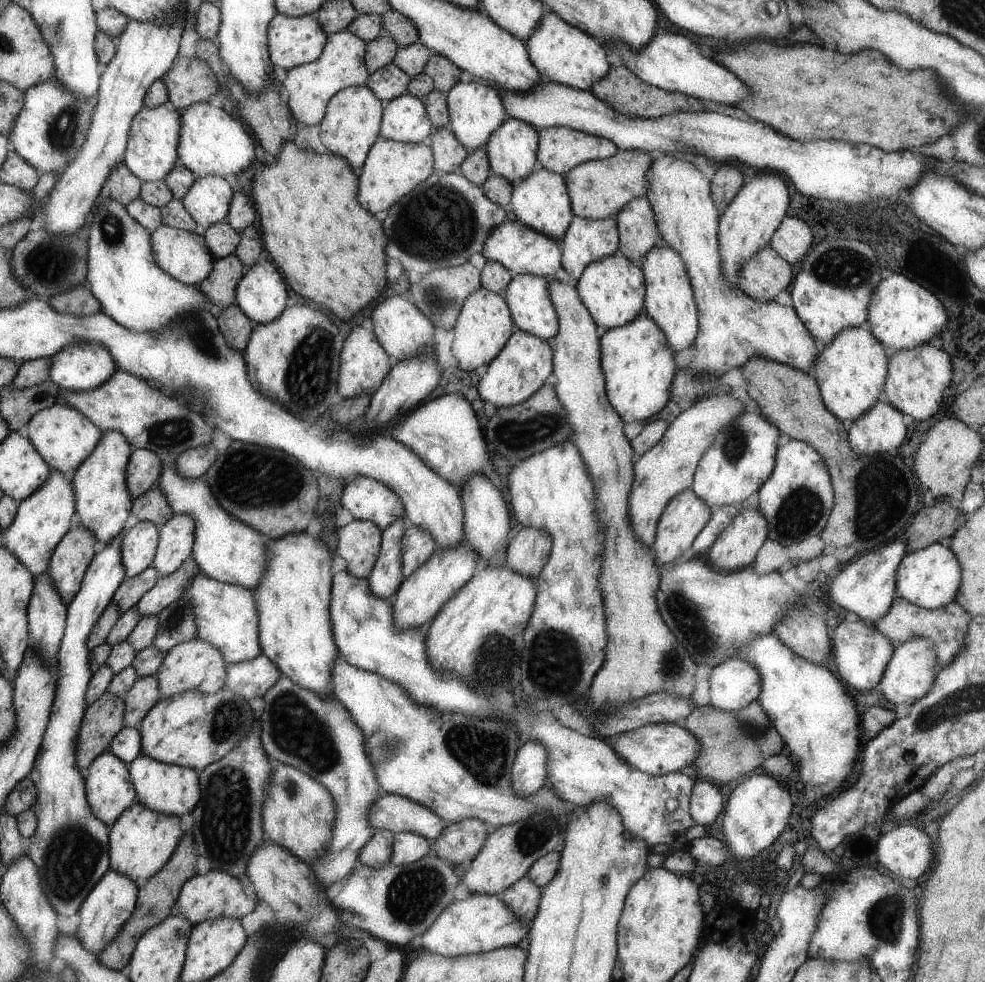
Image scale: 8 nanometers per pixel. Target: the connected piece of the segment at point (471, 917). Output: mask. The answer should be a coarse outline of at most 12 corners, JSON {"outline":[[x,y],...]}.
{"outline":[[470,892],[420,934],[462,956],[525,943],[528,926],[499,896]]}

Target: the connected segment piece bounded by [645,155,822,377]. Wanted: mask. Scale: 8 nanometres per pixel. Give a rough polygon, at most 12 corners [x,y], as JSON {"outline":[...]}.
{"outline":[[662,156],[648,194],[699,310],[686,370],[766,358],[811,372],[822,348],[791,306],[724,280],[711,182]]}

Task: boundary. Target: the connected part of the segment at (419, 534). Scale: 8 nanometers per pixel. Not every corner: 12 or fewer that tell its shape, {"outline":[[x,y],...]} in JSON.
{"outline":[[411,524],[404,532],[402,566],[415,573],[438,548],[430,532]]}

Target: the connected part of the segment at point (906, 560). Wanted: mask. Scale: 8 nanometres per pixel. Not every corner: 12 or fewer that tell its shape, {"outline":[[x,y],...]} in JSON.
{"outline":[[940,543],[900,560],[900,598],[933,610],[955,603],[962,574]]}

